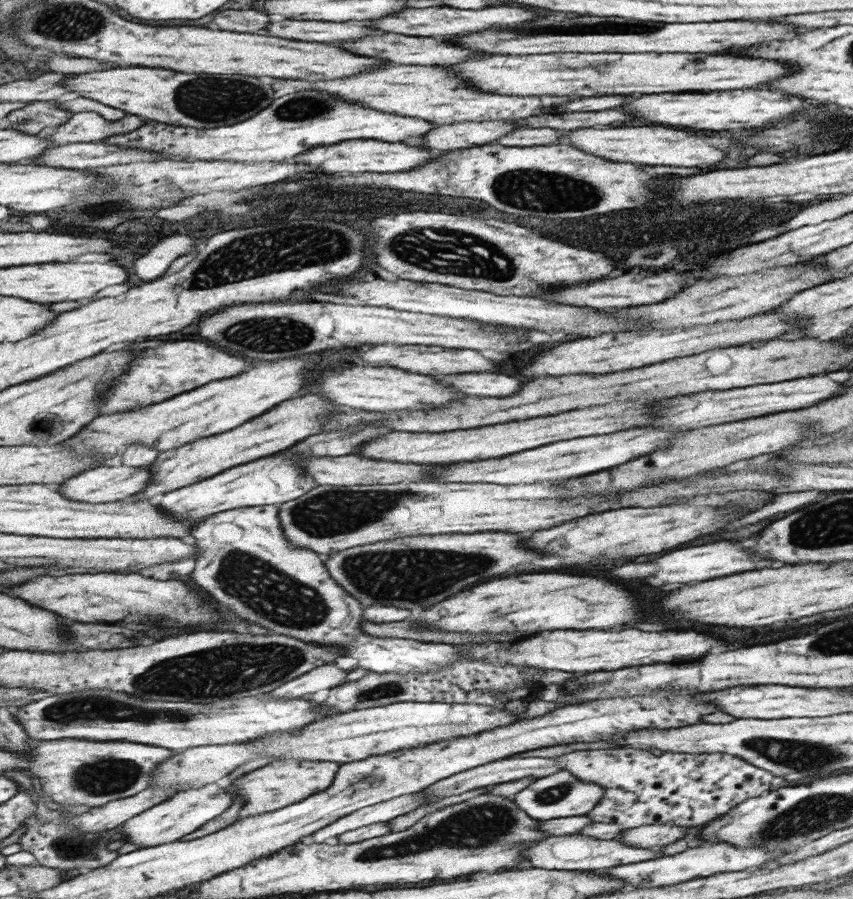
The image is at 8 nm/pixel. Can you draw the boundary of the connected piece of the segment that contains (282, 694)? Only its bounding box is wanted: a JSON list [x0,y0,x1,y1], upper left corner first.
[270,663,349,698]

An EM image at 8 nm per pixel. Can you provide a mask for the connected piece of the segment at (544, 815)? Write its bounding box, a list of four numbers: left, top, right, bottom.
[511,770,604,821]

